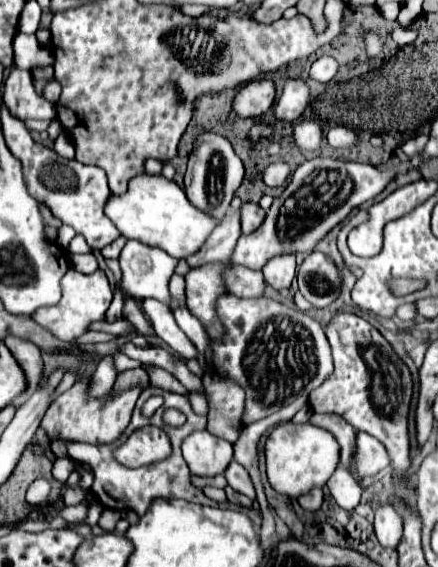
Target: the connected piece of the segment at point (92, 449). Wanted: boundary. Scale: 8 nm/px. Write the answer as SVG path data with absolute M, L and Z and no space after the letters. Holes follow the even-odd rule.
M149 385L149 389L145 389L145 391L141 393L141 397L139 397L139 401L137 401L137 407L135 407L135 411L133 411L133 419L131 419L129 427L123 431L123 435L119 437L119 441L115 441L113 445L67 443L67 455L69 455L73 461L77 461L77 463L87 463L87 465L93 469L95 485L91 485L91 491L93 491L93 495L99 499L99 503L101 503L103 507L107 507L107 509L117 509L117 511L127 511L127 509L131 509L131 511L135 511L137 515L143 515L143 513L151 507L151 503L153 503L155 499L169 499L169 497L173 497L173 499L185 499L185 501L193 501L193 503L217 505L215 501L207 499L207 497L203 495L203 491L195 489L195 487L189 483L189 477L187 477L187 473L189 473L187 469L189 469L189 467L187 467L187 463L185 463L185 459L183 459L183 455L181 455L181 449L179 449L183 437L189 435L191 431L195 431L195 429L205 429L205 423L207 423L207 417L205 417L205 415L197 415L185 395L171 393L171 391L165 391L165 389L159 389L159 387L151 387L151 385ZM153 393L163 395L163 397L165 397L165 403L163 403L163 407L157 409L157 413L155 413L151 419L143 419L143 417L141 417L141 405L143 405ZM169 407L179 409L181 413L185 413L187 423L185 423L183 427L171 427L171 425L167 425L167 423L163 421L163 413L165 413ZM145 423L165 429L165 433L167 433L169 439L171 439L171 447L173 447L171 455L169 455L167 459L163 459L163 461L157 461L157 463L145 465L145 467L137 467L137 469L129 469L129 467L123 467L123 465L115 463L113 457L111 457L111 453L113 453L113 449L117 447L117 443L123 443L135 429L145 427Z

